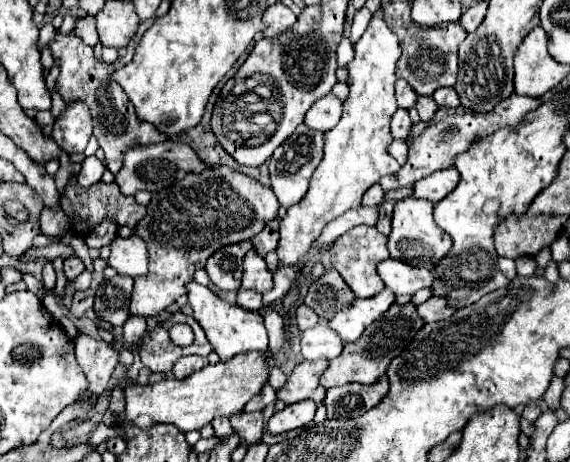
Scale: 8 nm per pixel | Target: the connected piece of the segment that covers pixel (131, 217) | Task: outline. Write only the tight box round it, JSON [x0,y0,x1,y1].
[61,179,145,233]

